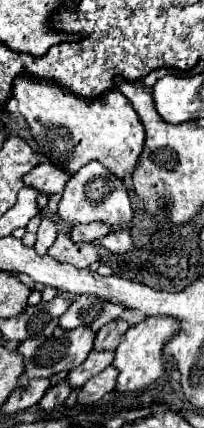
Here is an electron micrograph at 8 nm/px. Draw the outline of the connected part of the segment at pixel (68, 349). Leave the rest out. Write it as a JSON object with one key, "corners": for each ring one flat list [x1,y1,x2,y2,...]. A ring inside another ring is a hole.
{"corners":[[56,327,52,337,40,337,40,339,26,339,18,351,22,353,24,357,24,363,26,363,26,371,24,375,20,377,18,385,24,387,28,385,30,379,38,379,38,377,52,377,54,373,60,373,60,371,70,371,74,367,78,367,82,361,86,361,88,353,92,351,94,347,94,339,96,339,96,331,88,329,88,327,78,327,78,329,62,329,62,327]]}

